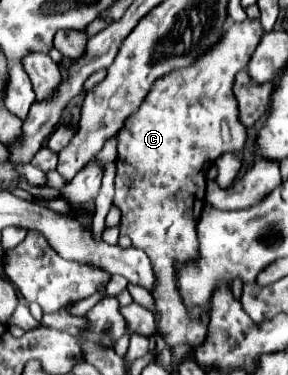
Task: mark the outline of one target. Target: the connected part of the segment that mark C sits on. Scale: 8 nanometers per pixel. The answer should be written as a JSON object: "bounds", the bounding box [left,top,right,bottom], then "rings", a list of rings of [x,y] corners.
{"bounds":[115,19,263,347],"rings":[[[245,19],[243,23],[233,23],[225,33],[223,41],[195,61],[195,65],[187,65],[187,69],[175,69],[175,73],[167,73],[167,77],[159,77],[155,85],[151,85],[147,97],[139,105],[139,109],[127,117],[123,129],[117,133],[117,175],[115,175],[115,205],[121,209],[121,233],[129,235],[133,247],[145,251],[155,267],[159,277],[157,289],[153,291],[157,311],[161,313],[159,331],[173,347],[177,343],[199,345],[207,337],[207,315],[199,309],[199,315],[187,313],[187,307],[179,299],[179,291],[175,285],[175,259],[195,257],[199,253],[197,241],[197,223],[205,205],[205,185],[207,171],[213,167],[215,159],[225,151],[241,151],[247,139],[245,127],[239,123],[237,101],[233,95],[233,79],[235,75],[247,67],[257,43],[263,37],[263,27],[259,19]]]}

